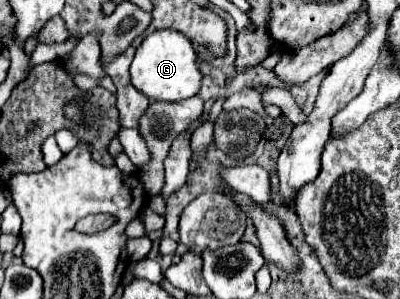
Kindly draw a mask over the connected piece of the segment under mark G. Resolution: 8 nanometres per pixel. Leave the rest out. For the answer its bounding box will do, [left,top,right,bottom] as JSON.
[130,30,202,102]

